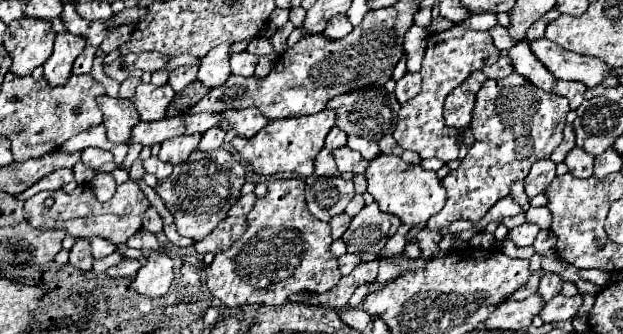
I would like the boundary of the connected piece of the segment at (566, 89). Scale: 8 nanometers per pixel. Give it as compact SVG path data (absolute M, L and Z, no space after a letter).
M559 80L557 86L553 88L555 94L561 94L561 96L569 98L571 110L577 110L577 108L579 108L579 104L583 102L585 90L587 90L585 84L581 84L581 82L565 82L565 80Z

